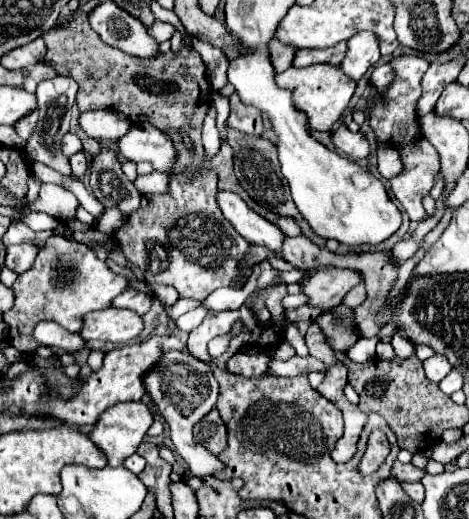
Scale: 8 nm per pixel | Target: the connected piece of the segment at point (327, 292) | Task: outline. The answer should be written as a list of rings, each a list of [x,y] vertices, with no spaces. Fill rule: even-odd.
[[[322,268],[314,276],[302,280],[302,294],[308,298],[308,306],[332,308],[342,302],[348,290],[360,284],[360,274],[344,268]]]

